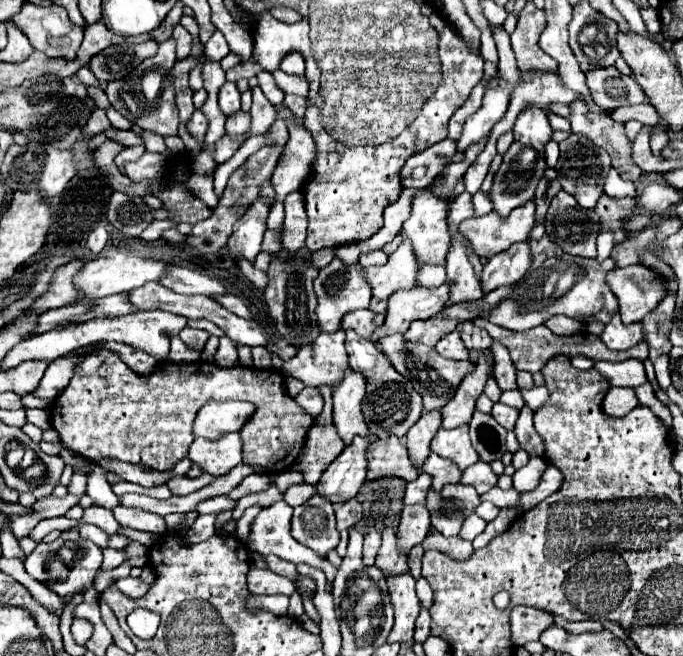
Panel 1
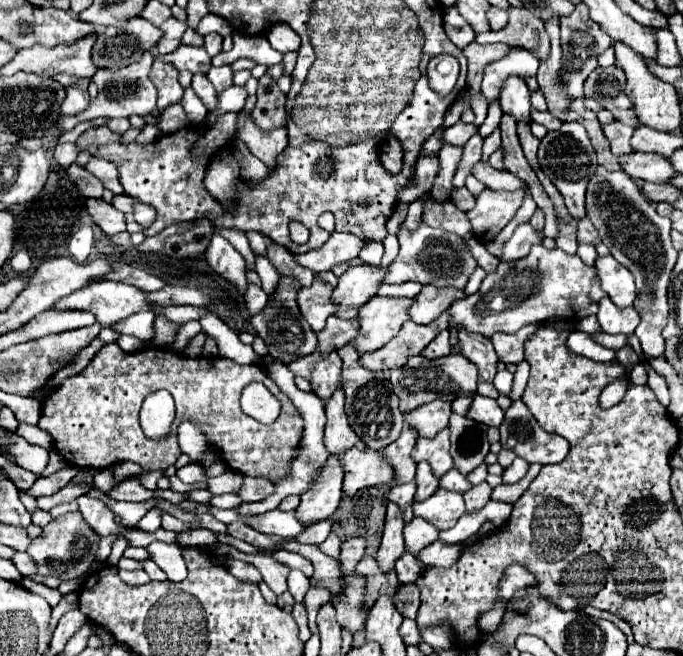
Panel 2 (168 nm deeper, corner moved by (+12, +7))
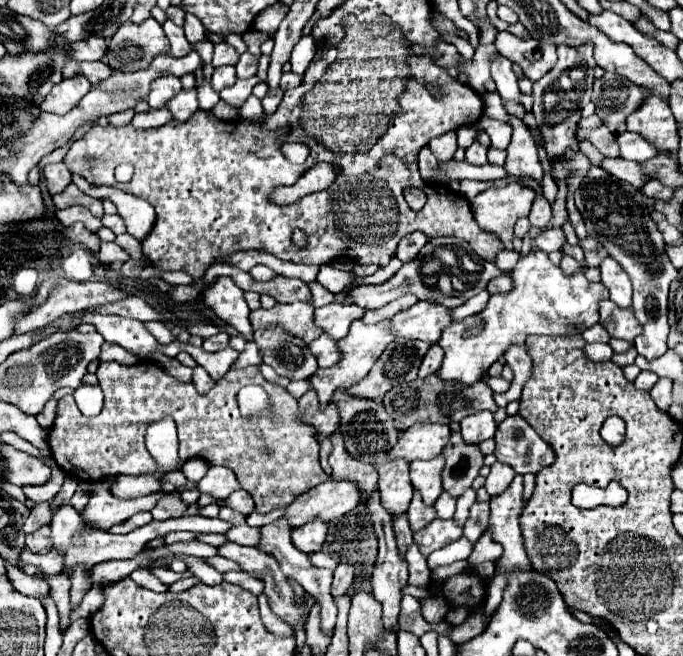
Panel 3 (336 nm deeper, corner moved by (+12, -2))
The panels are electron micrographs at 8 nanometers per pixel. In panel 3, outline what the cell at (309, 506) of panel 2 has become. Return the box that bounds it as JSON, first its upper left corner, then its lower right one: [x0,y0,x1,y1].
[292,517,328,553]

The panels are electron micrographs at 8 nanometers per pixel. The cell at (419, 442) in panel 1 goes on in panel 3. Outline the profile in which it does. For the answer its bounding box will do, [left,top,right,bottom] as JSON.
[376,459,412,515]

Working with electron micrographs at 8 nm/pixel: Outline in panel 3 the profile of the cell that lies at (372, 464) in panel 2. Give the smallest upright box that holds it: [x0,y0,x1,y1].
[284,479,362,527]

